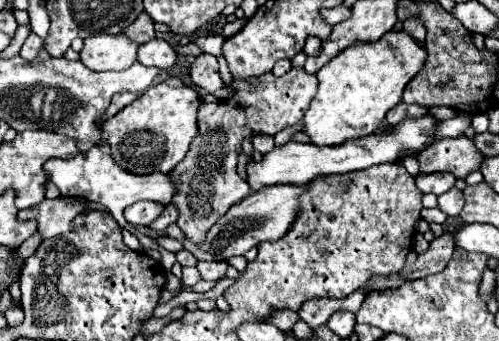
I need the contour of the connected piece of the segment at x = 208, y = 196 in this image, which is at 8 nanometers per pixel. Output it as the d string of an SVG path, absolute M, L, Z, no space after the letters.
M291 69L283 77L265 73L263 77L253 77L247 81L255 85L255 91L237 91L235 97L227 101L201 105L197 115L199 133L191 143L187 157L171 171L171 179L179 189L179 193L173 197L173 203L179 207L177 225L195 245L205 241L209 229L229 211L231 205L239 203L251 193L249 185L237 175L237 151L241 149L241 141L245 137L253 139L255 133L275 135L299 121L309 109L319 85L317 77L307 75L303 69Z

